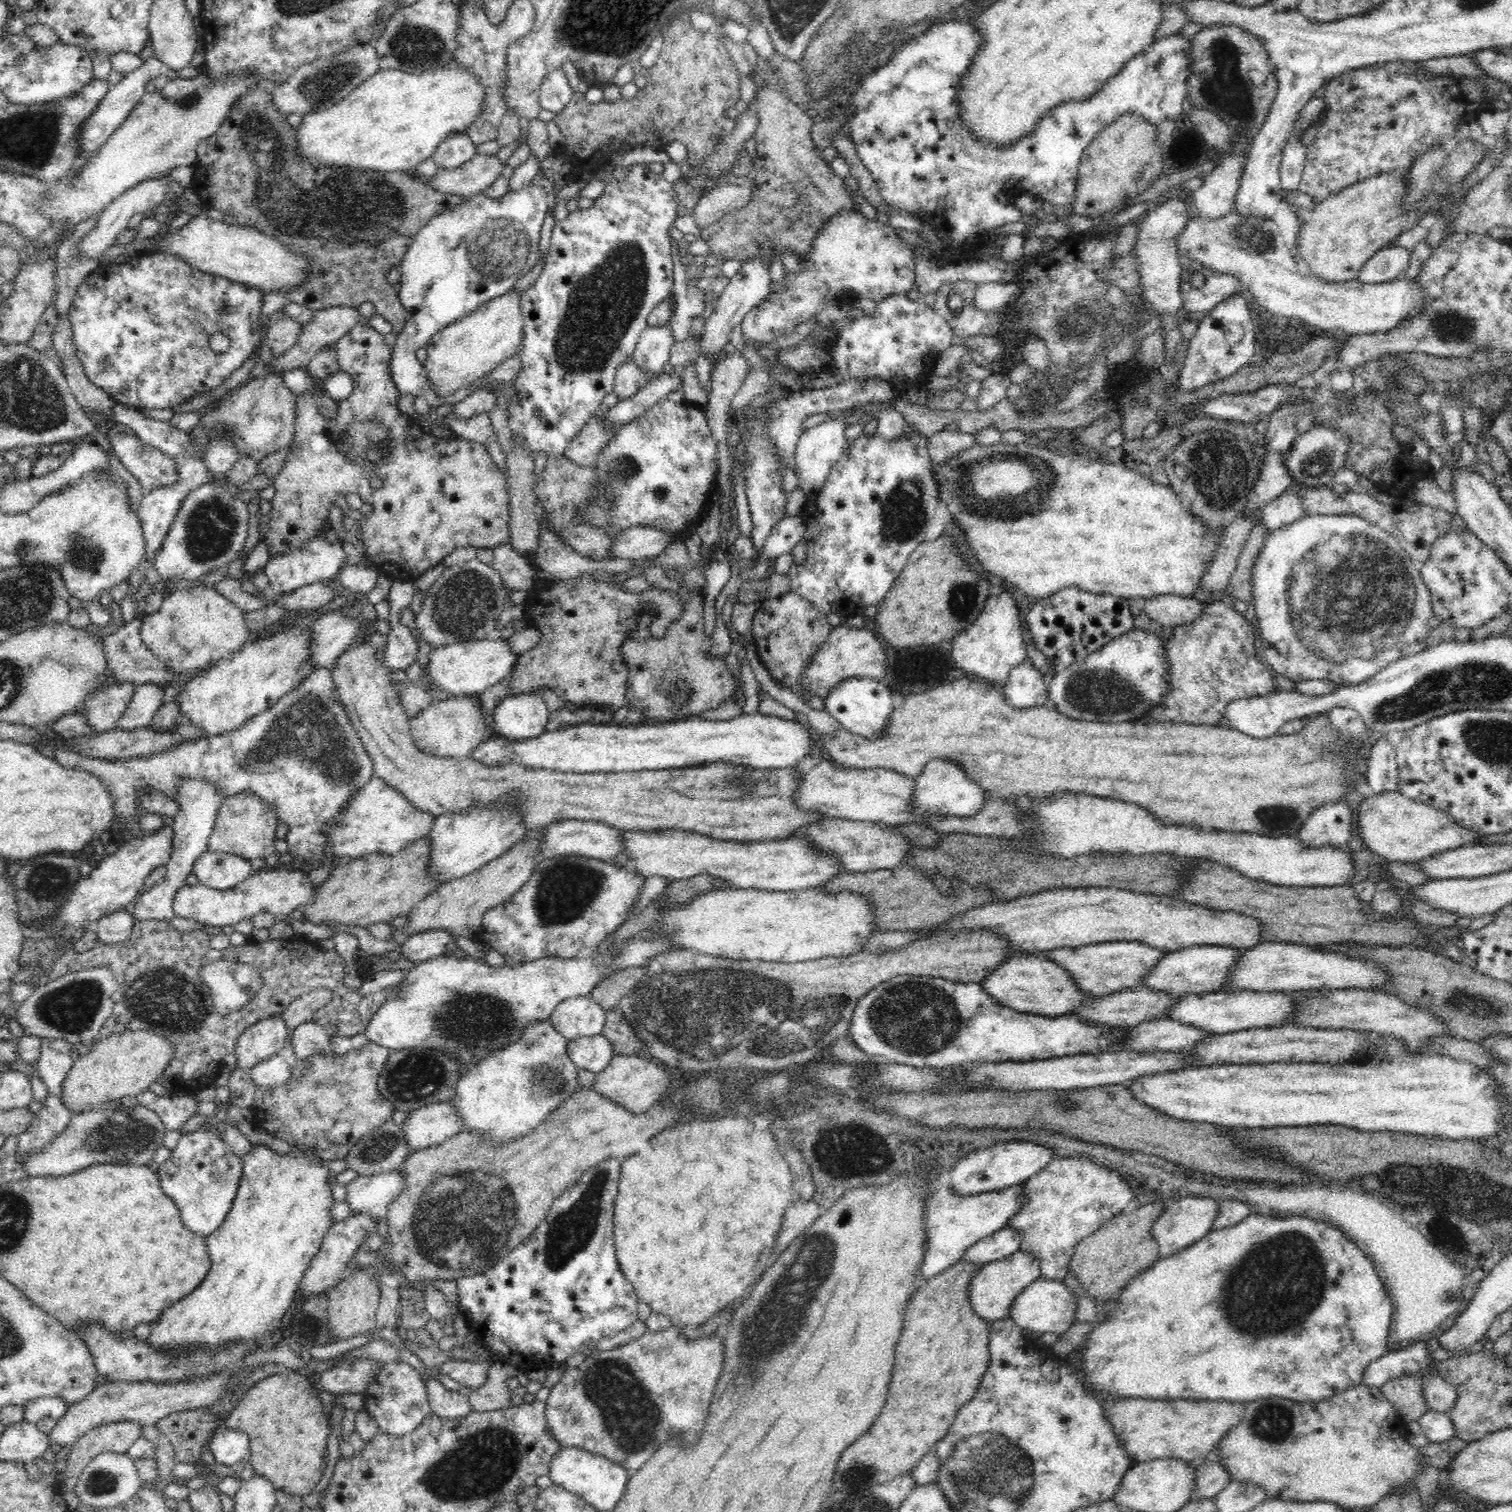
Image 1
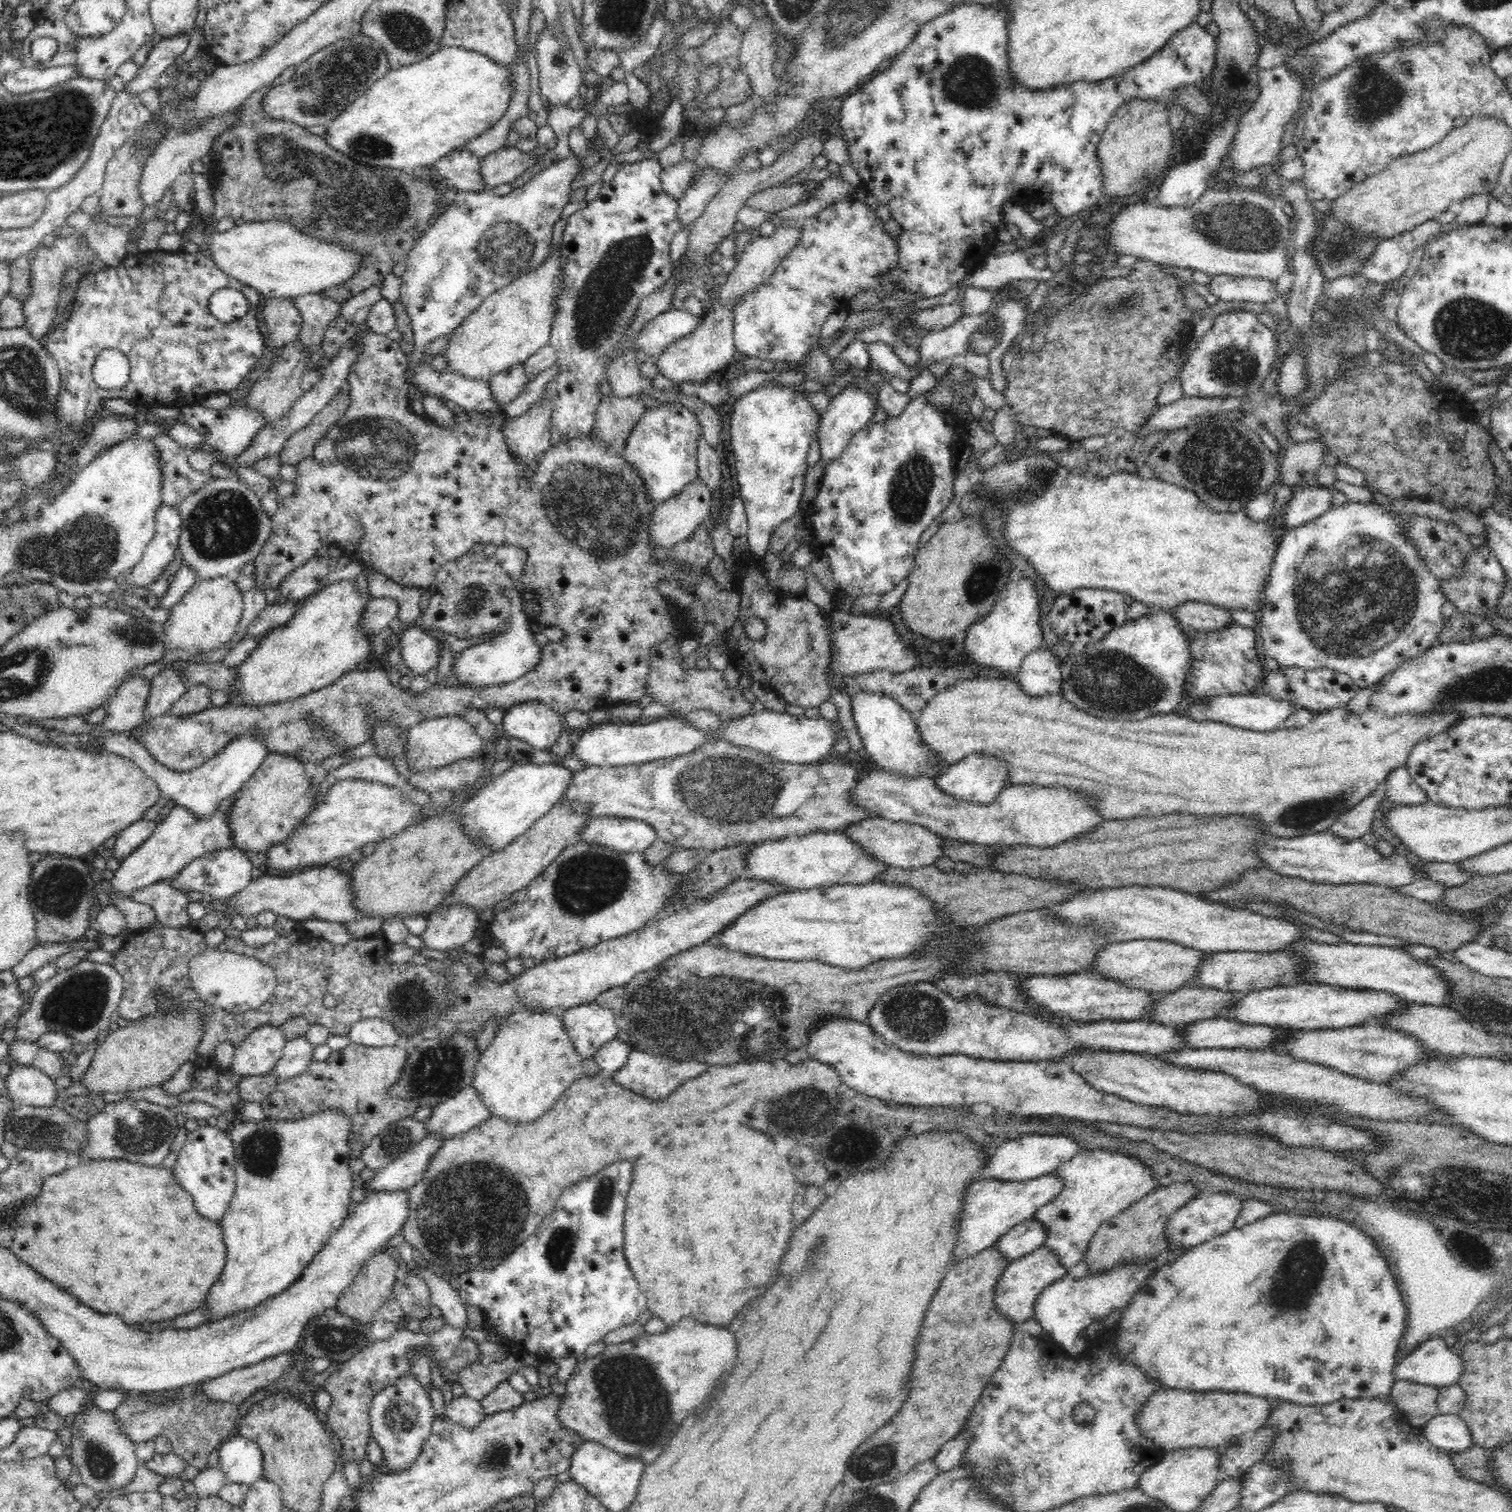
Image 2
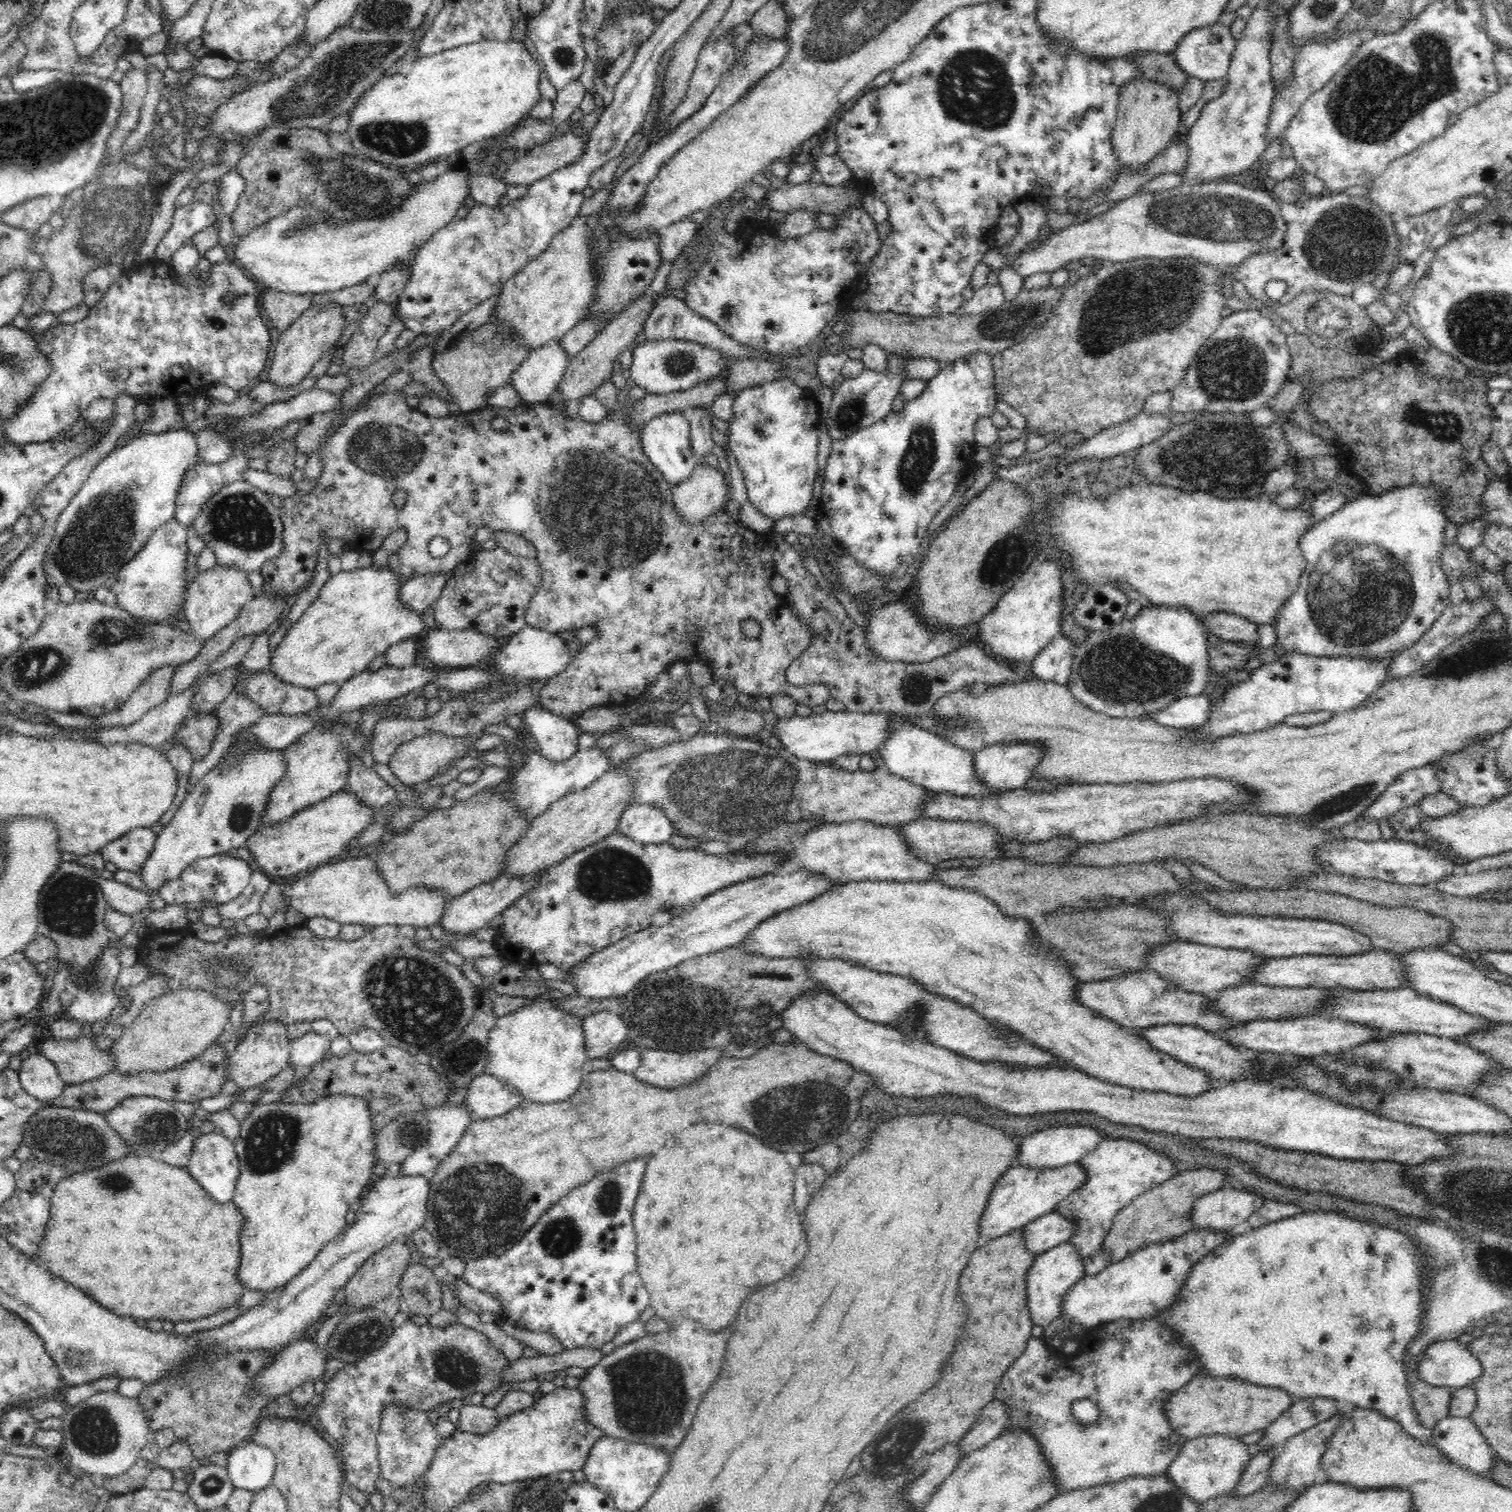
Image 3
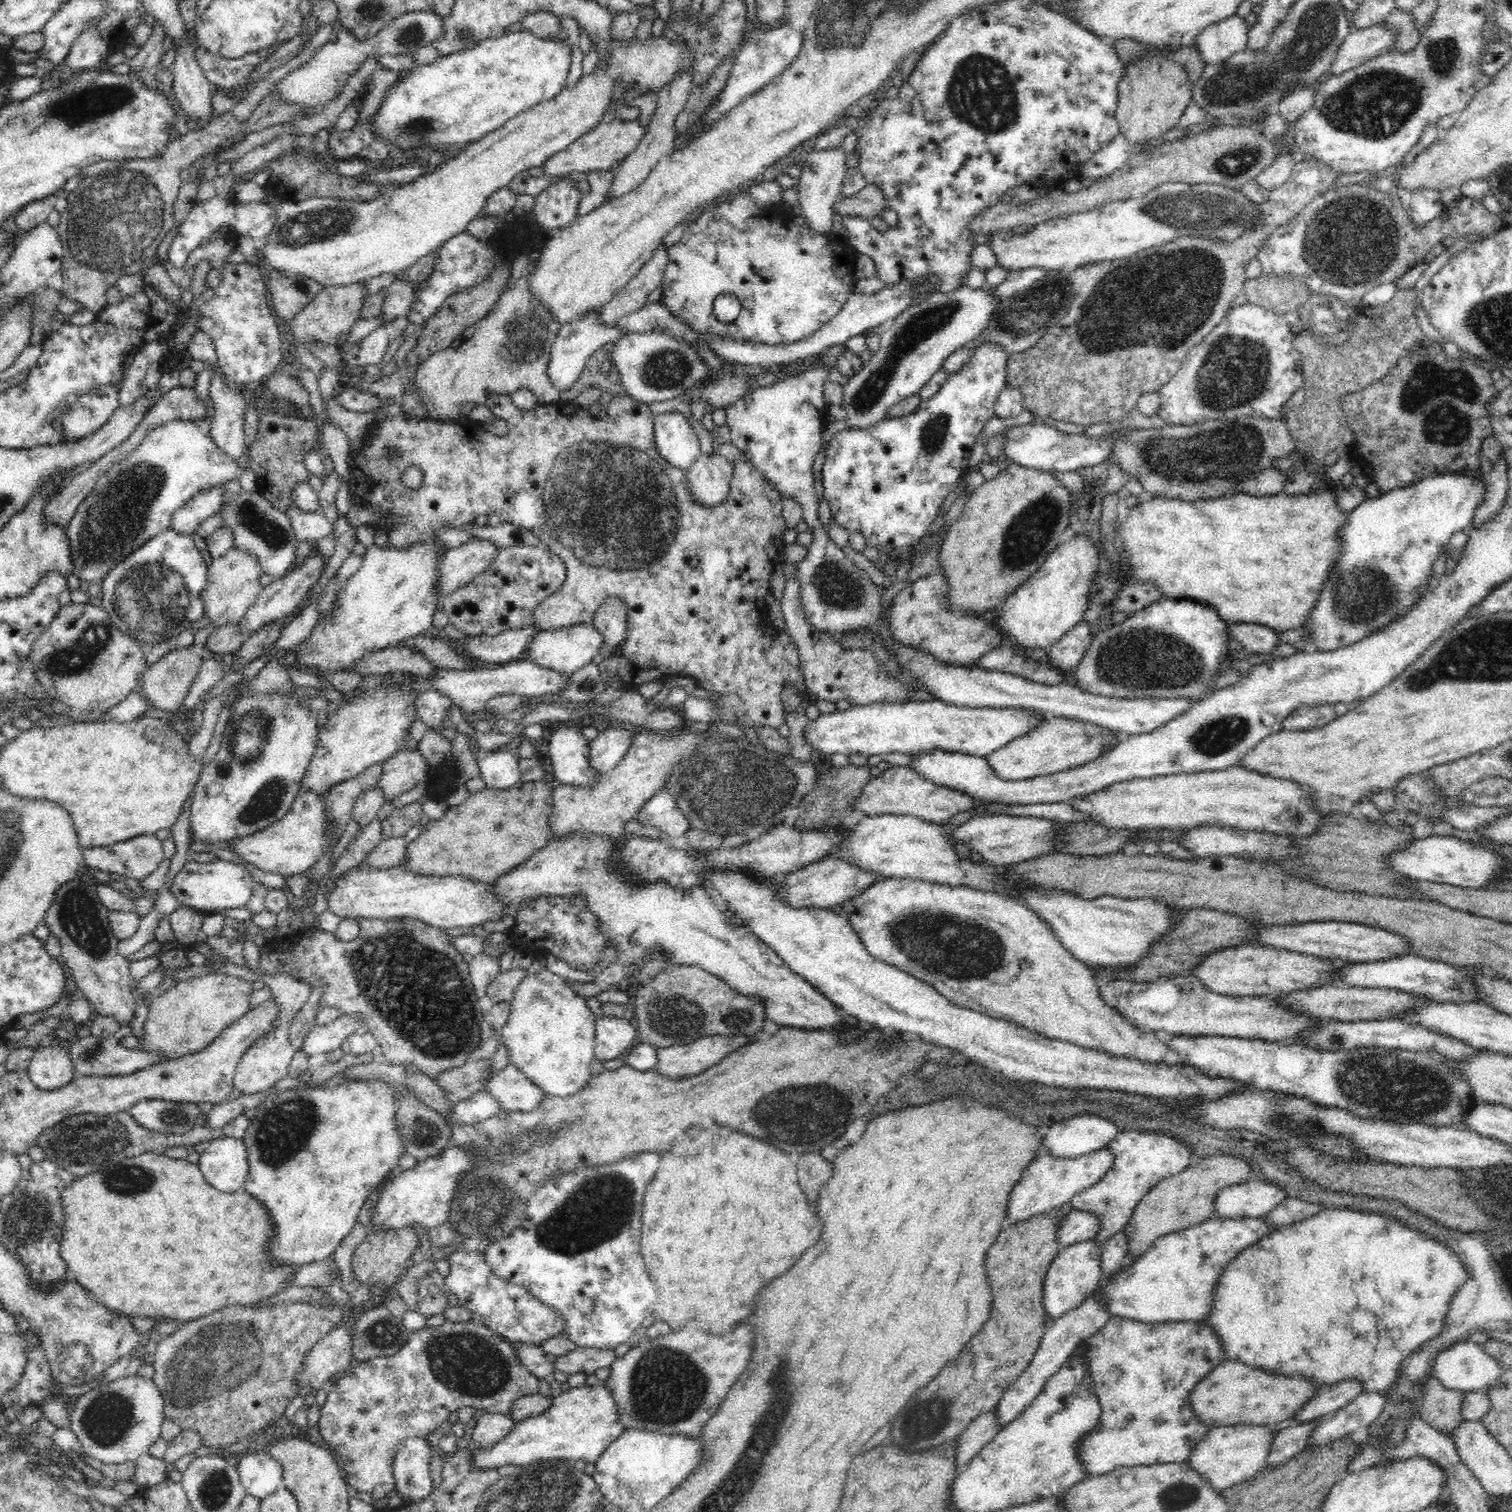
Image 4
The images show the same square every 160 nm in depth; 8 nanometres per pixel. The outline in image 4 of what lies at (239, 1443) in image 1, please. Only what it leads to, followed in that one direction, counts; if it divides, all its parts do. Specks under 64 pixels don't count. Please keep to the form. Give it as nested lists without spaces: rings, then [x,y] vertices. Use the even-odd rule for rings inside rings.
[[[262,1446],[237,1456],[238,1474],[244,1489],[255,1498],[264,1500],[282,1487],[283,1468]]]

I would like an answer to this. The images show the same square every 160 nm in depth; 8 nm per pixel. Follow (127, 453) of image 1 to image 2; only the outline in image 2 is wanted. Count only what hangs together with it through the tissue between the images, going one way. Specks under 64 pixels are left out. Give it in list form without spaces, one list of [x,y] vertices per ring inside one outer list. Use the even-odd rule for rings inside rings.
[[[165,432],[154,436],[151,441],[159,448],[159,460],[161,460],[161,470],[163,470],[162,498],[167,505],[179,506],[191,492],[196,492],[196,489],[202,488],[214,478],[210,475],[210,471],[194,470],[188,462],[189,453],[182,450]]]

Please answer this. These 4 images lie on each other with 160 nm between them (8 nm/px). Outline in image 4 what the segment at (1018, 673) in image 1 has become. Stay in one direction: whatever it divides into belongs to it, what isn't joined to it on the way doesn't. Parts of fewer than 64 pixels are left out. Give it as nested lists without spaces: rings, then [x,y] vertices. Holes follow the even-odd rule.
[[[1087,622],[1078,623],[1058,642],[1046,648],[1049,665],[1062,672],[1073,672],[1088,650],[1095,632]]]

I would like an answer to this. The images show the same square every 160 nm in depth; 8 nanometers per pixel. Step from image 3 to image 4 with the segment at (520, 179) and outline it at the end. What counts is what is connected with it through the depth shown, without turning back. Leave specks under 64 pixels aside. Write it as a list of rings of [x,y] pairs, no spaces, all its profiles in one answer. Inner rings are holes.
[[[614,119],[610,123],[600,122],[591,131],[585,132],[580,138],[572,141],[564,150],[548,157],[541,166],[546,176],[565,176],[571,172],[590,173],[596,170],[609,170],[613,163],[624,160],[636,150],[647,128],[642,127],[637,119],[620,121]]]

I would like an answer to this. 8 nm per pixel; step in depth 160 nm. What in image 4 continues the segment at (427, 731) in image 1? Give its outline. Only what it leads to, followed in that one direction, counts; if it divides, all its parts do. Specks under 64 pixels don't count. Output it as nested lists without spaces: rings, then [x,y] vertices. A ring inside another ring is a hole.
[[[400,750],[383,763],[378,782],[387,801],[392,802],[426,780],[432,767],[419,750]]]

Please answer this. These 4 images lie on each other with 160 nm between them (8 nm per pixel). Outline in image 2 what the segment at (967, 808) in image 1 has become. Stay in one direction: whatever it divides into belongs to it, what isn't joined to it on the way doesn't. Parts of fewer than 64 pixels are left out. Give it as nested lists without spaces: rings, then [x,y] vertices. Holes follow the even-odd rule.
[[[972,754],[962,758],[957,764],[950,765],[948,770],[936,775],[933,781],[936,788],[940,788],[944,794],[948,794],[948,797],[968,803],[986,805],[993,802],[996,796],[999,796],[1000,792],[1004,790],[1004,787],[1009,786],[1009,776],[1007,775],[1008,767],[1002,761],[986,755]]]

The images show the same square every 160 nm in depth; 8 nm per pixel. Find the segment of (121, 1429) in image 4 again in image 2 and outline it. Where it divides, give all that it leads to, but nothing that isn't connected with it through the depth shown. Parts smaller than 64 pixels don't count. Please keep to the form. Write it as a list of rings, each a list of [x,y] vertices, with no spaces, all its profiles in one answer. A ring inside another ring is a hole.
[[[96,1405],[88,1411],[80,1411],[77,1419],[70,1424],[71,1462],[78,1467],[81,1482],[96,1493],[116,1491],[128,1486],[136,1476],[140,1461],[135,1455],[135,1443],[121,1430],[112,1411],[100,1411]]]

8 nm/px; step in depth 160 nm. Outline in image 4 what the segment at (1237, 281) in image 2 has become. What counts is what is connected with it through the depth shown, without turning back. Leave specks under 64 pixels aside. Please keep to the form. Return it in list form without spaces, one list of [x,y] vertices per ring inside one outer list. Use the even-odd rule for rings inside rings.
[[[1366,181],[1331,188],[1304,205],[1304,208],[1290,222],[1276,228],[1258,252],[1257,259],[1262,265],[1262,274],[1302,277],[1312,294],[1321,298],[1328,295],[1334,301],[1343,300],[1345,304],[1358,298],[1361,300],[1373,287],[1402,278],[1405,272],[1424,263],[1434,245],[1448,236],[1453,239],[1460,235],[1483,239],[1506,226],[1499,215],[1490,213],[1479,200],[1462,195],[1455,207],[1449,209],[1445,207],[1440,216],[1436,216],[1426,226],[1418,228],[1402,206],[1395,189],[1384,193],[1370,189],[1369,186],[1370,181]]]

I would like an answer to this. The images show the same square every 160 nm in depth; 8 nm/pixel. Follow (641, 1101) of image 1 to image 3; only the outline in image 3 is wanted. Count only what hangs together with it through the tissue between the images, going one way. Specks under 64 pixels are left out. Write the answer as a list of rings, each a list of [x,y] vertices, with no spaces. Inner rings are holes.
[[[702,1048],[682,1052],[660,1049],[639,1049],[641,1063],[633,1075],[642,1082],[658,1088],[678,1088],[690,1084],[706,1072],[718,1058],[720,1050]]]

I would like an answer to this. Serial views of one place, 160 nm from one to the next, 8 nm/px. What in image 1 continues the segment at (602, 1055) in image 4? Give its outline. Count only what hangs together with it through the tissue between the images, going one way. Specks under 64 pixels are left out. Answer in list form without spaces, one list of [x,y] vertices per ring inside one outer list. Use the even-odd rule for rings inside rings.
[[[588,995],[570,997],[557,1005],[549,1021],[568,1040],[601,1034],[606,1022],[606,1011]]]

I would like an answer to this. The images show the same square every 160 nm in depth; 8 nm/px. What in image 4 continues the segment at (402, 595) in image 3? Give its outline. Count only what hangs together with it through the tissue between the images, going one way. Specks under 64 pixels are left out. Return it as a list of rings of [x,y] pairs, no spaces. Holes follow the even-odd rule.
[[[476,538],[460,547],[449,549],[437,566],[439,577],[435,591],[442,598],[439,604],[442,606],[448,594],[456,592],[474,576],[488,569],[498,551],[499,546],[492,541]]]

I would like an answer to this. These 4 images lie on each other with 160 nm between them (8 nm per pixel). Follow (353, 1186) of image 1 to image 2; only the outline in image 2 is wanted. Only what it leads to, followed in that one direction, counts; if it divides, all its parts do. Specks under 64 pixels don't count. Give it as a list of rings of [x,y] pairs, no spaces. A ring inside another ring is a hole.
[[[427,1134],[406,1154],[377,1170],[372,1178],[358,1182],[359,1186],[365,1190],[366,1195],[370,1192],[394,1192],[412,1188],[424,1176],[429,1160],[439,1151],[444,1139],[439,1134]]]

